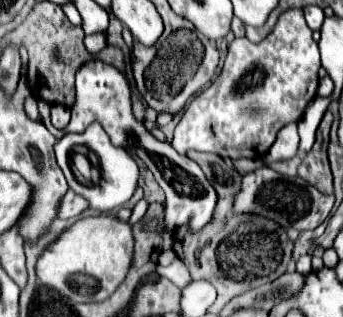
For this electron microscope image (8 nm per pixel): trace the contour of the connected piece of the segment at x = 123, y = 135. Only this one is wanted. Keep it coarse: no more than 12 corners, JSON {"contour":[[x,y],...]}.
{"contour":[[85,62],[69,126],[99,122],[113,146],[139,158],[163,188],[171,228],[205,226],[217,194],[201,168],[133,116],[119,68]]}

